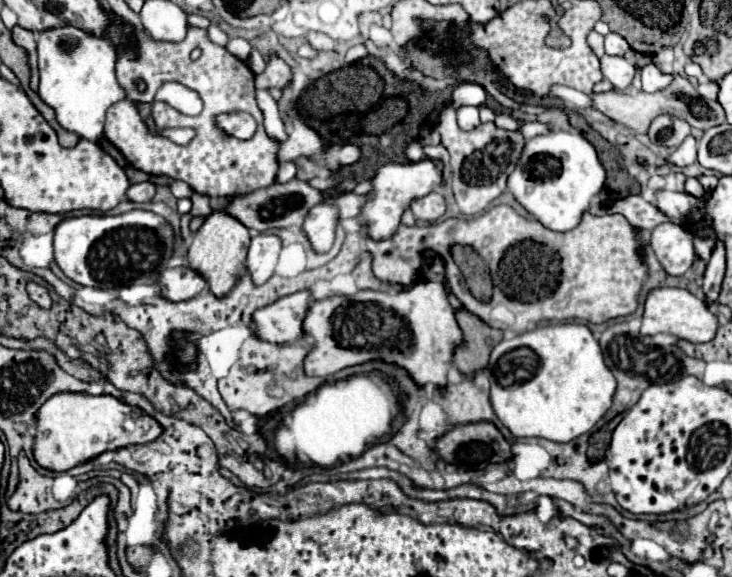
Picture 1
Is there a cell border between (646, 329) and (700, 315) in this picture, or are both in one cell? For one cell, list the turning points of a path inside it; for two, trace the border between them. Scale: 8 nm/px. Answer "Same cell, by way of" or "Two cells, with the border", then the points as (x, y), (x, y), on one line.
Same cell, by way of (673, 318)

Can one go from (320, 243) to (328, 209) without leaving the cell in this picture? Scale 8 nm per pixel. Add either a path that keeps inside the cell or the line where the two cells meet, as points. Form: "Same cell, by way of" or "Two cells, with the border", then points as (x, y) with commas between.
Same cell, by way of (327, 226)

